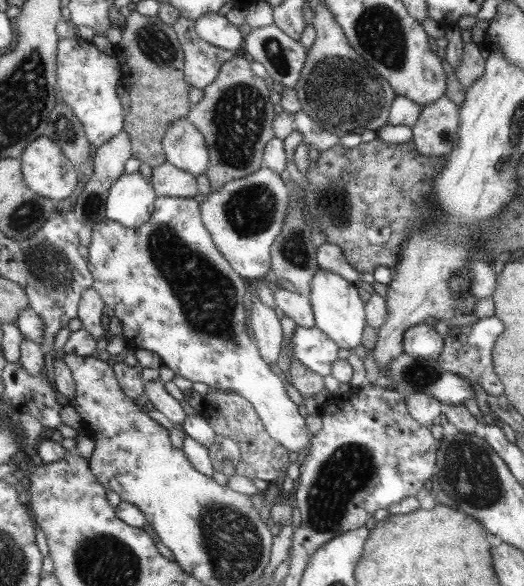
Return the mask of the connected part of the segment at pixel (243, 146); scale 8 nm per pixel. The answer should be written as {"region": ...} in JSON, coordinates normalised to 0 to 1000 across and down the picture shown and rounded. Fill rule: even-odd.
{"region":[[[448,94],[422,113],[418,128],[389,150],[387,169],[363,186],[357,203],[391,235],[399,258],[399,283],[391,299],[405,323],[418,324],[426,314],[445,305],[475,300],[508,285],[506,249],[527,234],[525,217],[517,217],[517,210],[525,210],[525,186],[521,186],[521,176],[513,172],[510,142],[479,121],[479,108],[471,99]]]}

